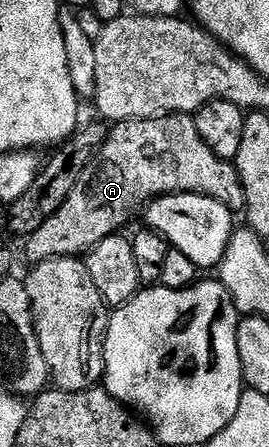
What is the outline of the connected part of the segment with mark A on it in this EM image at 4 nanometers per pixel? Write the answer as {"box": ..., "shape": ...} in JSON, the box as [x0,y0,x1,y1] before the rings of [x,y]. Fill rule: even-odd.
{"box":[26,114,246,265],"shape":[[[167,114],[151,120],[115,123],[105,146],[98,151],[92,171],[62,208],[28,237],[26,252],[35,265],[69,256],[85,257],[104,238],[121,233],[130,216],[138,211],[139,215],[158,197],[173,196],[175,192],[216,198],[235,214],[246,207],[246,191],[237,168],[208,150],[208,142],[200,138],[193,115]]]}

